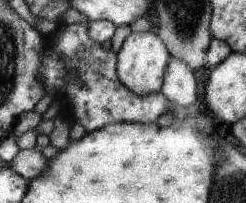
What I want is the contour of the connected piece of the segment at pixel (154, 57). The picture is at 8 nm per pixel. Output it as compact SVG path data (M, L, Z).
M150 30L131 33L118 52L117 72L120 80L136 94L160 93L172 54L165 40Z

